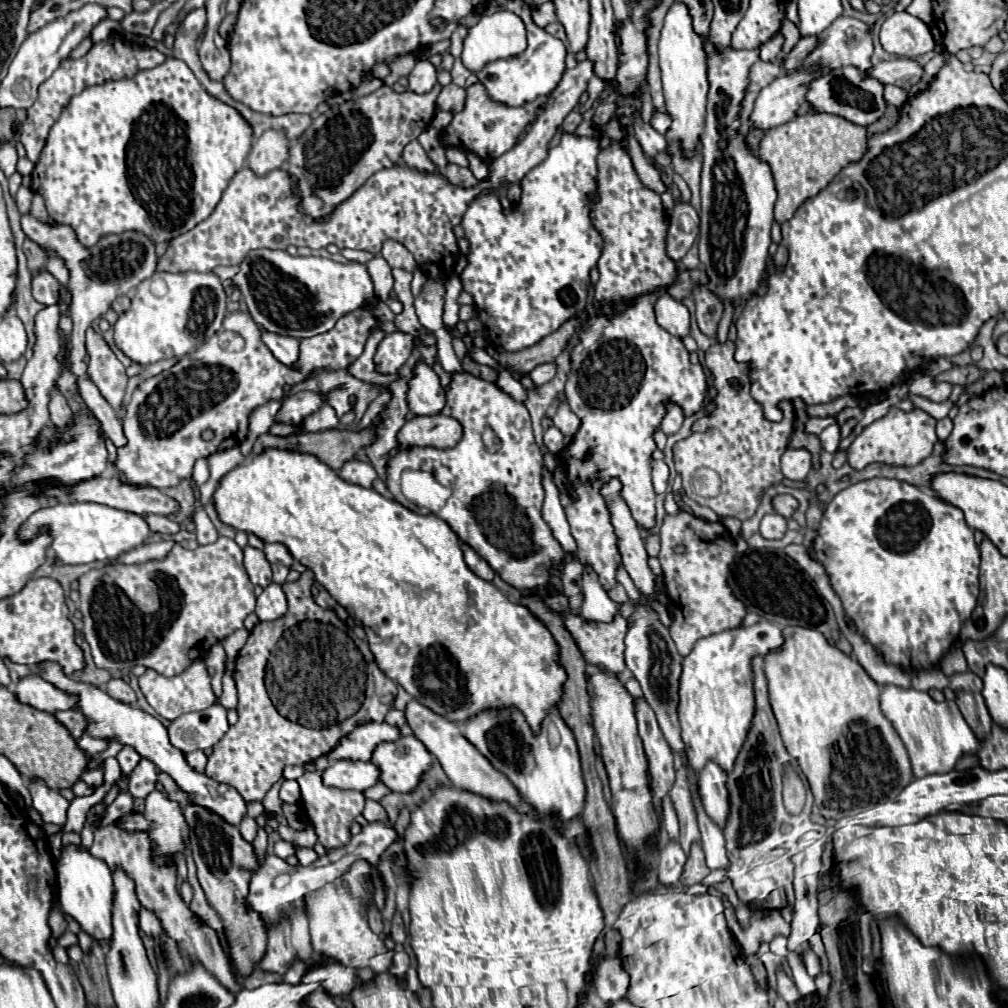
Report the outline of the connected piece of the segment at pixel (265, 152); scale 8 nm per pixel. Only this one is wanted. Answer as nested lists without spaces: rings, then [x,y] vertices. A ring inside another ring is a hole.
[[[264,132],[252,144],[252,150],[248,154],[248,168],[256,176],[266,176],[268,172],[282,168],[286,158],[288,158],[288,140],[284,140],[280,132]]]

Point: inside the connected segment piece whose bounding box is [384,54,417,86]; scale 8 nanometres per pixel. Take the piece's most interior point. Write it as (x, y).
(401, 67)

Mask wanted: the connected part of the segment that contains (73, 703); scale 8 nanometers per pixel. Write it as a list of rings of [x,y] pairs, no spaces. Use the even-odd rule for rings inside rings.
[[[26,676],[14,686],[14,694],[22,704],[28,704],[42,712],[58,712],[58,710],[74,710],[78,708],[78,696],[62,692],[54,684],[46,682],[40,676]]]

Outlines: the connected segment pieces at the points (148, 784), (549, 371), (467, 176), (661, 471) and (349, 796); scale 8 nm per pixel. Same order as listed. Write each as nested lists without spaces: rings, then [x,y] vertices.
[[[140,760],[140,764],[134,768],[132,776],[128,776],[128,790],[132,794],[132,798],[146,798],[154,788],[156,788],[156,780],[158,780],[158,770],[152,762],[148,760]]]
[[[540,364],[530,372],[530,378],[534,382],[534,386],[544,386],[548,380],[552,380],[556,374],[556,366],[554,364]]]
[[[448,164],[442,174],[446,176],[446,180],[458,188],[474,188],[478,186],[478,180],[474,178],[474,174],[468,168],[456,166],[456,164]]]
[[[663,460],[652,461],[652,481],[656,494],[667,492],[668,479],[670,475],[669,468]]]
[[[326,756],[316,758],[314,762],[314,772],[304,772],[304,776],[298,778],[300,784],[300,802],[304,808],[304,814],[308,818],[308,822],[314,826],[314,832],[318,836],[318,842],[326,848],[326,850],[334,850],[340,846],[346,846],[352,838],[350,826],[356,822],[356,816],[362,814],[364,804],[366,804],[366,796],[364,792],[358,790],[342,790],[342,788],[332,788],[332,786],[324,786],[322,782],[322,774],[324,770],[330,766],[330,760]]]

